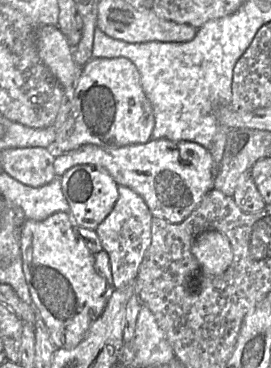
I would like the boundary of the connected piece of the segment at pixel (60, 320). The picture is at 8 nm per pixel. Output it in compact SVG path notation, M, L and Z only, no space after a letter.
M57 212L43 221L26 220L20 228L25 280L35 309L56 349L72 349L101 316L111 287L96 266L93 253L75 235L70 216Z

